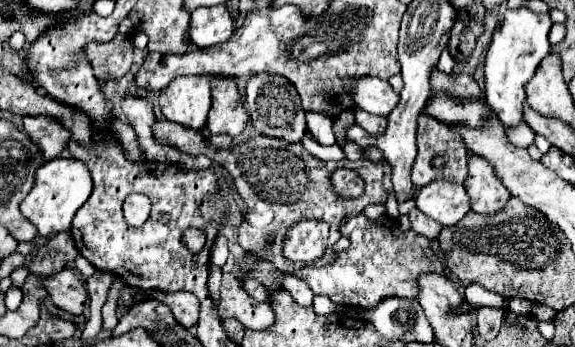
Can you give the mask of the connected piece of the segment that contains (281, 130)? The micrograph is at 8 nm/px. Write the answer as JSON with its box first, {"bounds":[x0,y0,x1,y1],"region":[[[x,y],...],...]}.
{"bounds":[246,74,306,142],"region":[[[256,74],[248,80],[246,86],[246,104],[250,110],[252,126],[256,126],[262,134],[282,138],[286,142],[300,142],[306,134],[306,116],[300,104],[300,96],[292,82],[280,74]]]}

